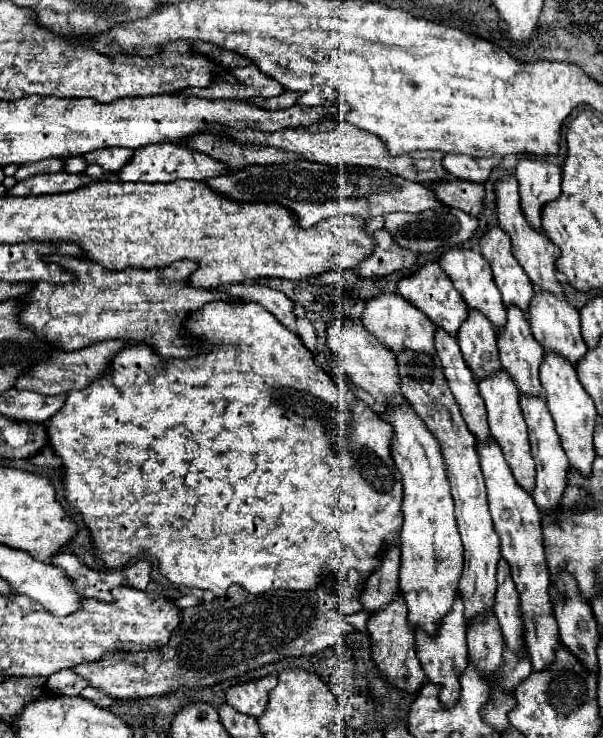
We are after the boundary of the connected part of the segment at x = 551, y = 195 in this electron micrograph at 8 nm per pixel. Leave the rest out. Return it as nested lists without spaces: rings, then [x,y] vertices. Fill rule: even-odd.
[[[522,158],[516,166],[516,178],[520,184],[522,210],[536,230],[540,228],[540,210],[546,202],[560,196],[562,170],[558,164],[540,158]]]

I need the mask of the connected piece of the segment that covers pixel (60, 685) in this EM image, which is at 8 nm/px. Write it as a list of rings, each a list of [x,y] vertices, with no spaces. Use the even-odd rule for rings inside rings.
[[[60,670],[54,676],[46,680],[46,688],[52,694],[66,694],[66,696],[78,696],[86,688],[86,680],[78,678],[78,674],[72,674],[72,670]]]

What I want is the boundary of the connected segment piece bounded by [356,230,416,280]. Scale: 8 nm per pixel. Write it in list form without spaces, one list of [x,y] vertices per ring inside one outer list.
[[[376,230],[372,254],[366,256],[356,266],[356,274],[360,280],[372,278],[372,276],[386,276],[396,270],[408,268],[414,260],[416,260],[414,252],[400,248],[386,230]]]

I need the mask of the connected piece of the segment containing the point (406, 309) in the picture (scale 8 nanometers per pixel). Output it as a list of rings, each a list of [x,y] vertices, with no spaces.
[[[380,294],[380,296],[370,298],[366,302],[366,308],[364,308],[360,320],[372,334],[376,334],[378,340],[382,340],[394,352],[412,348],[412,350],[422,350],[422,352],[434,354],[436,326],[430,322],[430,318],[426,314],[422,314],[422,310],[418,310],[416,306],[412,306],[406,298],[402,298],[398,294]]]

